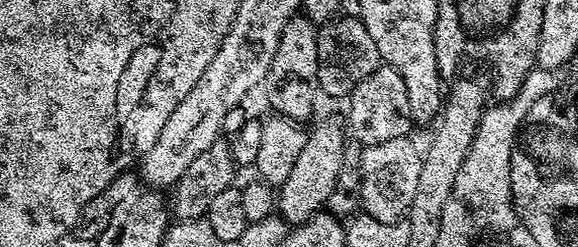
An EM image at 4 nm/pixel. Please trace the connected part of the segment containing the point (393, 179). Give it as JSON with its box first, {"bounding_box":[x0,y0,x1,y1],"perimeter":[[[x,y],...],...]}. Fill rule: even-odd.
{"bounding_box":[361,137,422,222],"perimeter":[[[412,137],[386,140],[384,144],[366,146],[361,152],[361,210],[375,220],[400,222],[415,200],[415,187],[419,184],[422,151],[417,151]]]}

